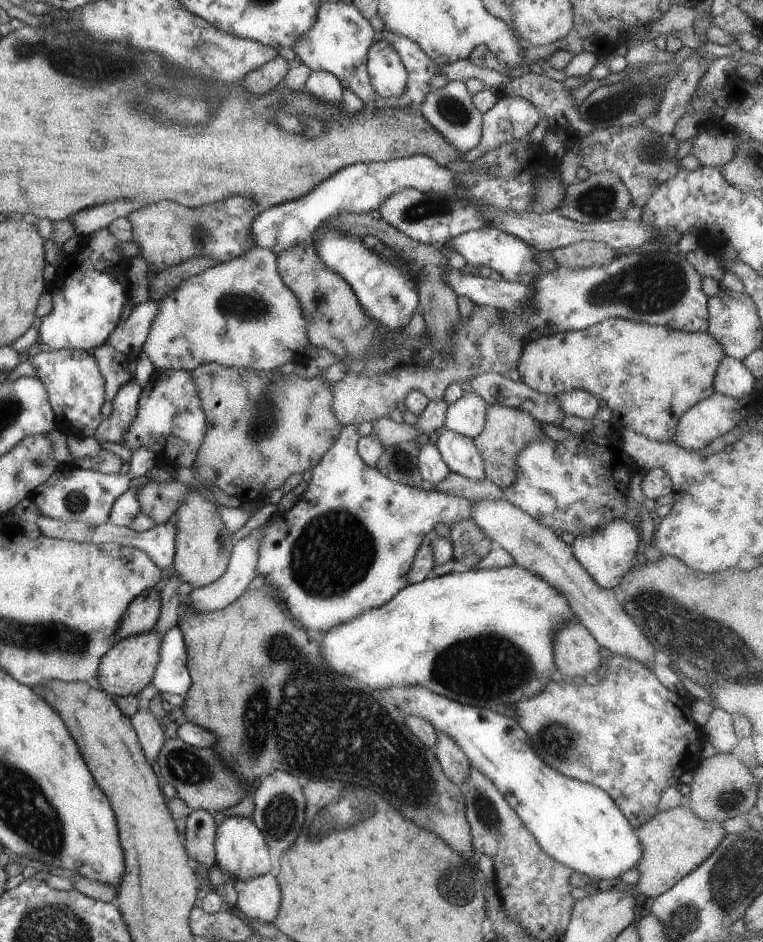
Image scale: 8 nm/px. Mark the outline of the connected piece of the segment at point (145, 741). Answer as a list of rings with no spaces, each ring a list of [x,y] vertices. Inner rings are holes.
[[[139,706],[138,711],[130,716],[130,723],[137,735],[143,754],[148,762],[153,762],[158,756],[163,742],[163,730],[152,712],[145,706]]]

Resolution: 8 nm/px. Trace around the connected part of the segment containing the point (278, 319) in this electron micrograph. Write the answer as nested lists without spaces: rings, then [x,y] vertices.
[[[253,246],[251,250],[232,258],[230,261],[224,263],[215,264],[208,269],[205,269],[202,273],[195,276],[190,276],[187,280],[182,280],[181,284],[174,288],[171,292],[168,292],[159,302],[157,312],[154,314],[155,318],[152,320],[151,326],[145,342],[142,346],[142,352],[144,352],[148,359],[153,364],[155,370],[164,371],[167,369],[181,369],[186,371],[193,370],[198,364],[216,362],[226,367],[245,367],[253,371],[273,371],[278,370],[280,366],[288,362],[298,363],[301,358],[308,356],[308,351],[312,348],[306,337],[305,319],[302,316],[300,304],[295,298],[295,295],[280,279],[279,273],[276,267],[277,255],[267,249],[262,249]]]

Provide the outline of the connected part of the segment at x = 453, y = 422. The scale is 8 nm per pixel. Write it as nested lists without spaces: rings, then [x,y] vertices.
[[[475,392],[463,393],[455,402],[447,405],[443,429],[472,439],[483,428],[485,404]]]

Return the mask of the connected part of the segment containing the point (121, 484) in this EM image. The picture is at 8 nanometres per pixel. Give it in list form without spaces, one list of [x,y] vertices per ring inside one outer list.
[[[58,464],[46,482],[39,483],[28,495],[37,512],[61,522],[75,521],[89,526],[106,522],[112,502],[130,487],[133,478],[128,475],[107,474],[84,469],[74,464]]]

